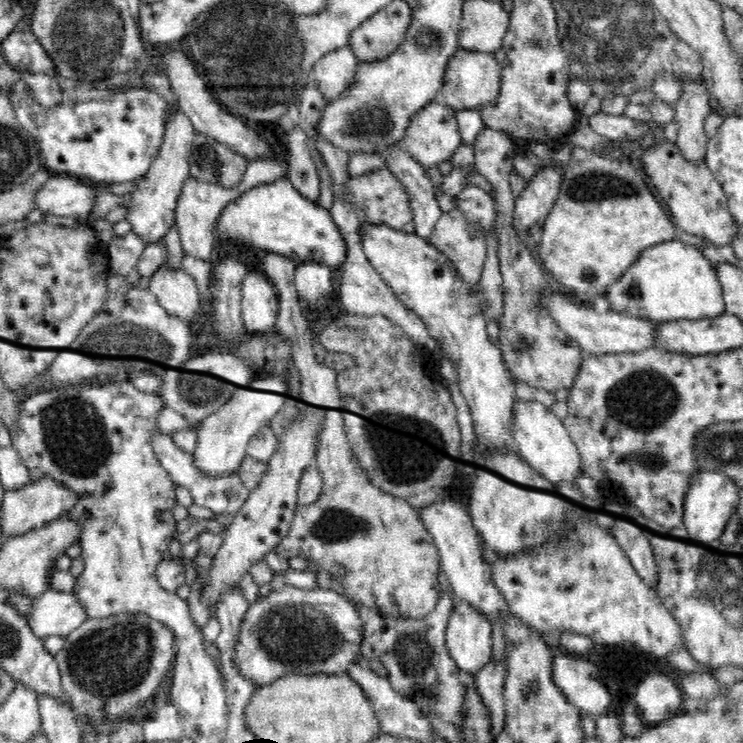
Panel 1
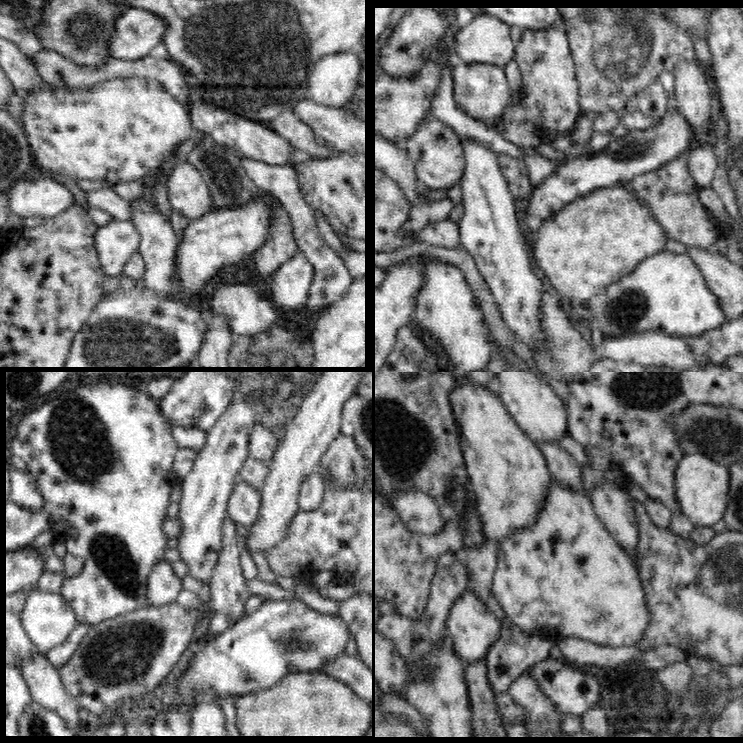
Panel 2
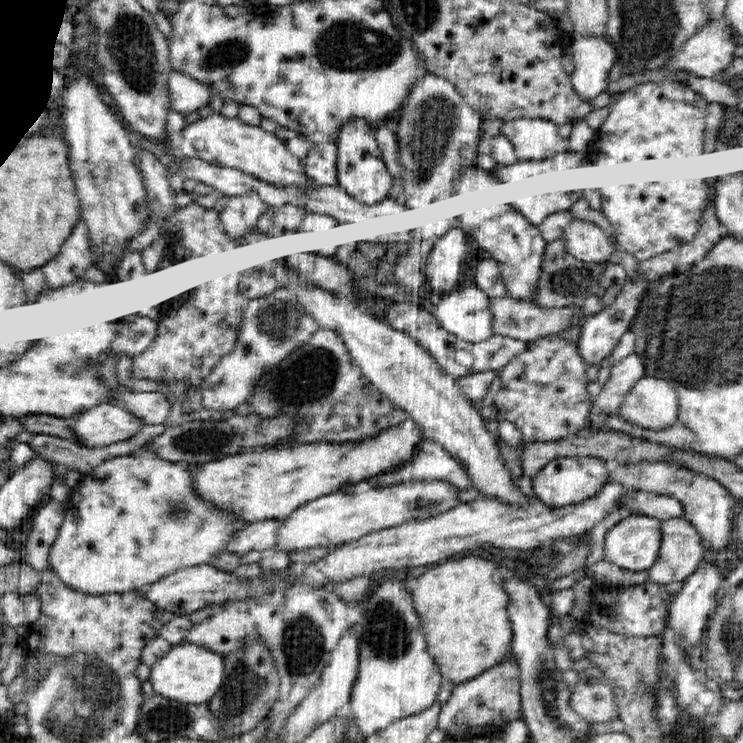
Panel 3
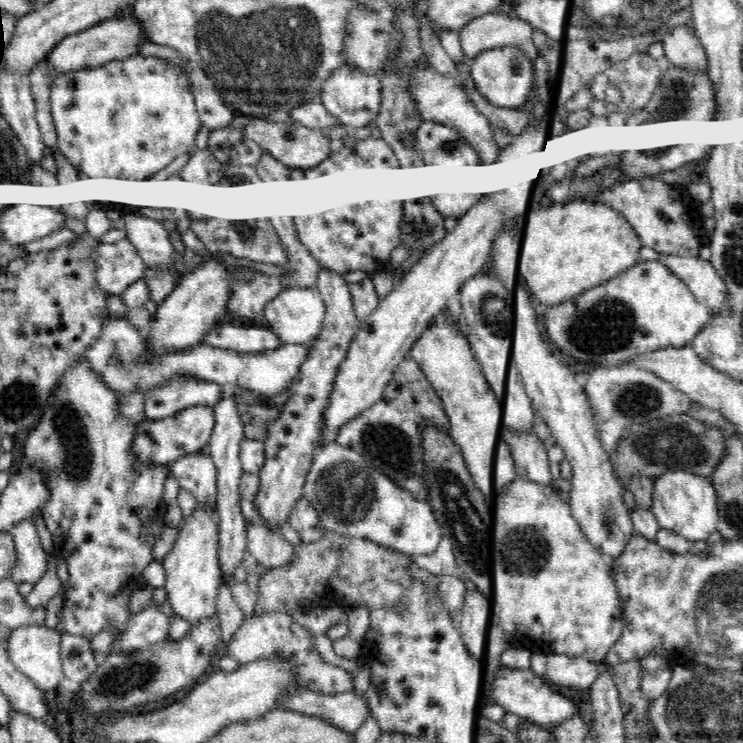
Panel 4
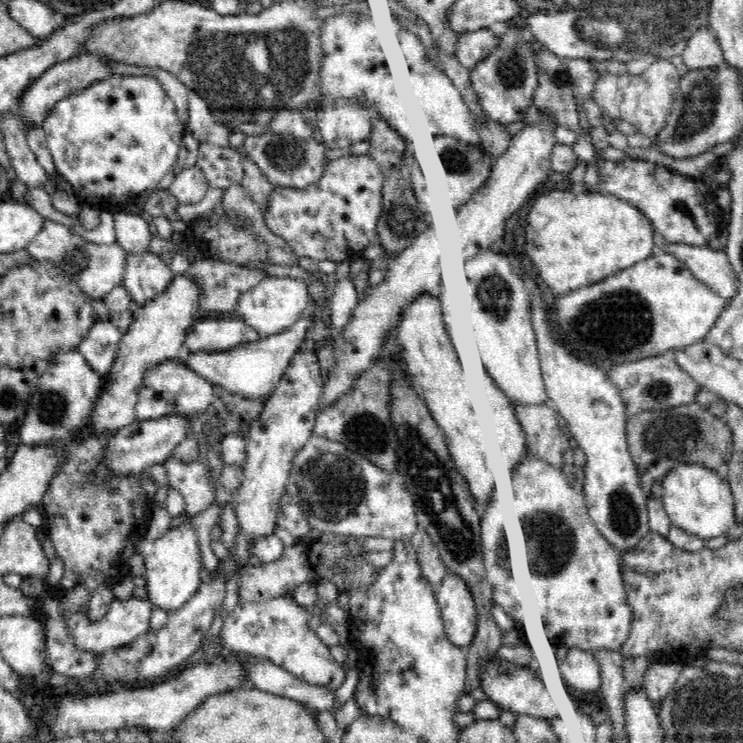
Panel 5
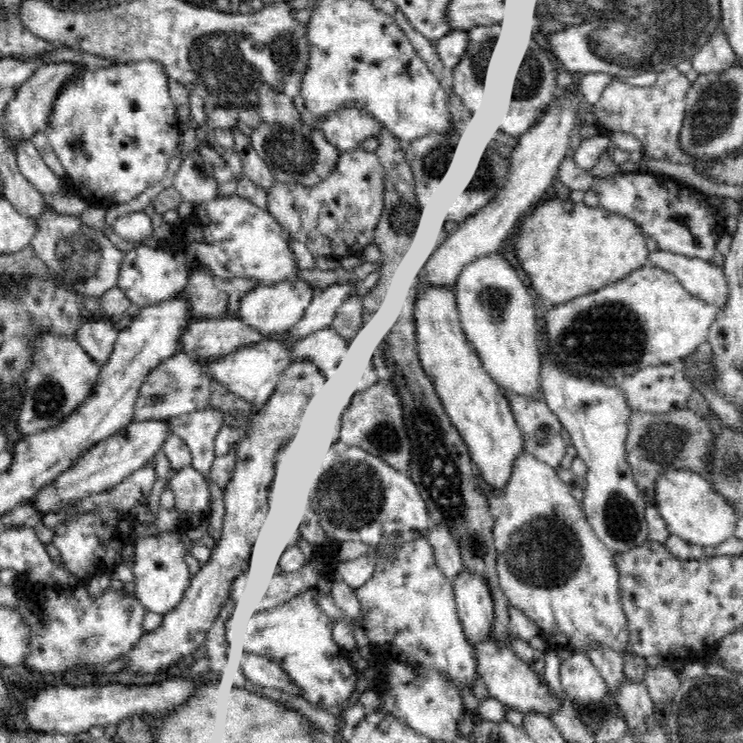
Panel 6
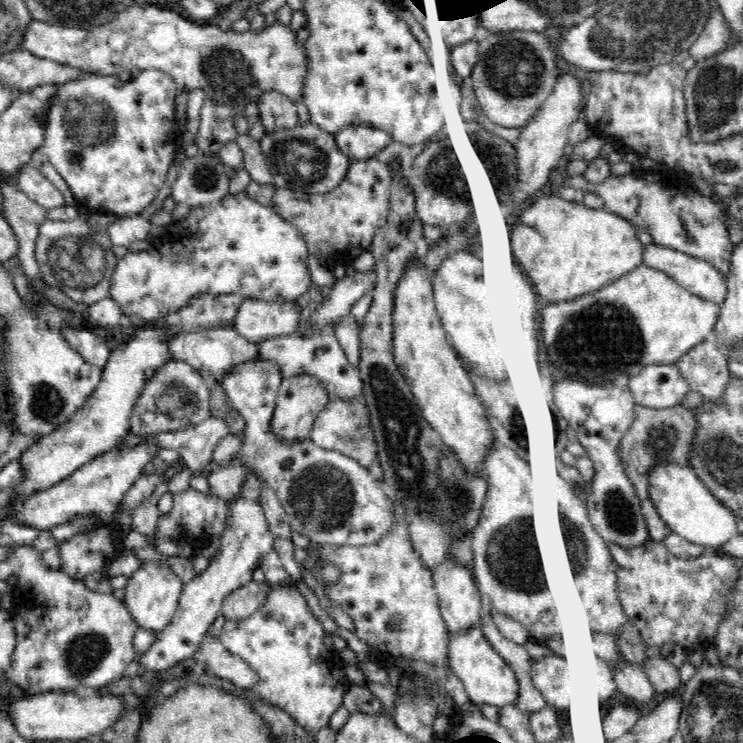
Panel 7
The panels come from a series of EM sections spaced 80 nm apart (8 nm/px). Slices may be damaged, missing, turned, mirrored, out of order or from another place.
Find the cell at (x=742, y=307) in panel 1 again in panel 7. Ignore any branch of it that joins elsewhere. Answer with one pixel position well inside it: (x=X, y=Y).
(x=694, y=276)

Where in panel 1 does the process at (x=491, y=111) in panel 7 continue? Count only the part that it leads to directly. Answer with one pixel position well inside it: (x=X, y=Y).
(x=473, y=79)

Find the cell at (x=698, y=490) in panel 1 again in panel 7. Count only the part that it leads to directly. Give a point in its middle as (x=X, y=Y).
(x=684, y=505)

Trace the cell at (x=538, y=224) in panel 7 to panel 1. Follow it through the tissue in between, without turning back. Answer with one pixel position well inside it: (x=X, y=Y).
(x=605, y=216)

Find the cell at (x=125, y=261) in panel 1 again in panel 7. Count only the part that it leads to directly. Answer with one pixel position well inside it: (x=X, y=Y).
(x=69, y=255)

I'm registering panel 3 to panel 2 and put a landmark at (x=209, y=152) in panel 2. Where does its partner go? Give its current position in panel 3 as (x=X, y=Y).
(x=614, y=269)

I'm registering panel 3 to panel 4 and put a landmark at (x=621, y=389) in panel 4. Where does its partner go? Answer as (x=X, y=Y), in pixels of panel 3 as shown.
(x=316, y=633)

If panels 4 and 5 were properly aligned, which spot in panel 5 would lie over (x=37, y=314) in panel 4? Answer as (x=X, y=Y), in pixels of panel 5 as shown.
(x=29, y=313)

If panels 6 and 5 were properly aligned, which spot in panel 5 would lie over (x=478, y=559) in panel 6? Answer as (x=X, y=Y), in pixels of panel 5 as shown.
(x=463, y=558)

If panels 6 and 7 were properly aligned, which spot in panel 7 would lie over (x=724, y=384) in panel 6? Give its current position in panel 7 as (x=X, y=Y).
(x=724, y=380)

